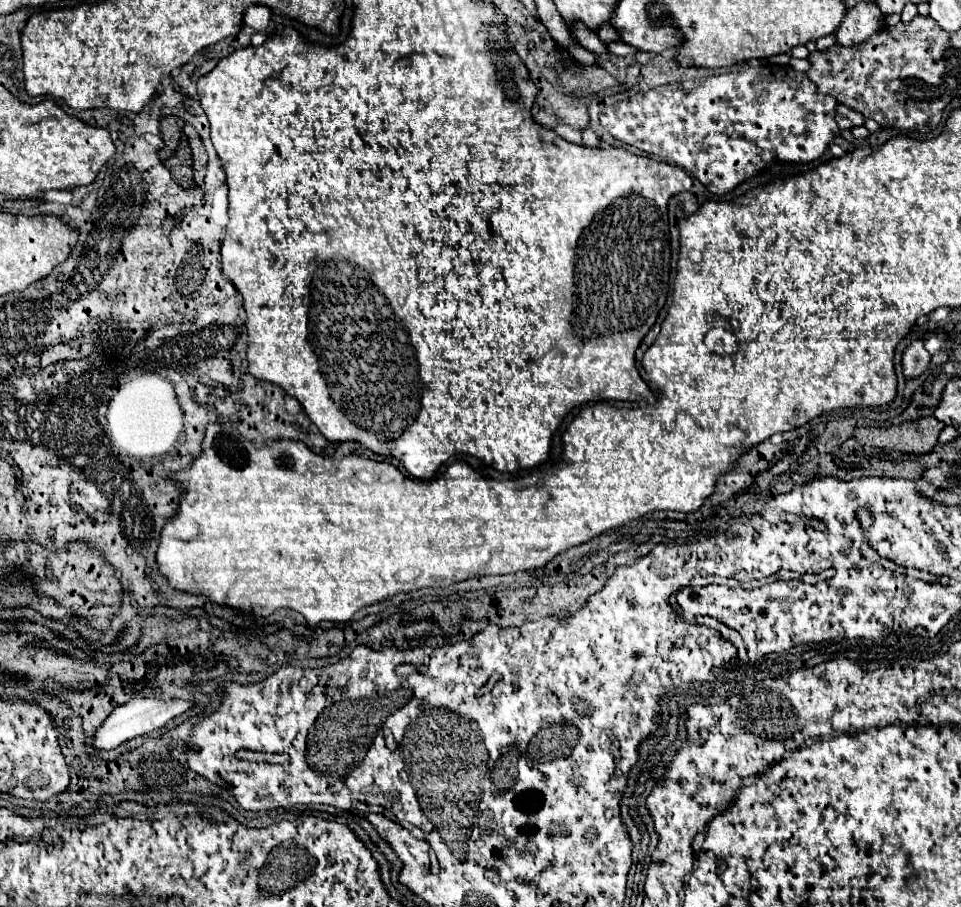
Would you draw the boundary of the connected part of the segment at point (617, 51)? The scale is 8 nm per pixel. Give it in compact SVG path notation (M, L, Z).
M622 41L620 43L606 43L606 47L608 47L608 53L612 53L612 55L634 55L636 53L634 47L630 47Z

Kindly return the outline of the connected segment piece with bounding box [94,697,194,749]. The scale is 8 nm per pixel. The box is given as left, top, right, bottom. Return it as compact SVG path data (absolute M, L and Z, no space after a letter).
M138 697L132 699L120 707L116 707L116 711L110 713L110 717L104 721L104 725L96 731L94 735L94 747L96 749L114 749L120 743L138 737L138 735L146 735L152 733L154 729L164 727L170 719L178 717L180 713L188 711L194 703L192 701L182 701L182 699L174 699L174 701L162 701L162 699L146 699L146 697Z

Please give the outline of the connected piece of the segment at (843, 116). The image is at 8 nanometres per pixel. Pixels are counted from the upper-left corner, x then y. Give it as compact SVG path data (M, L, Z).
M838 103L836 123L840 129L852 129L854 125L864 125L864 117L858 111L852 111L850 107L844 107L842 103Z

